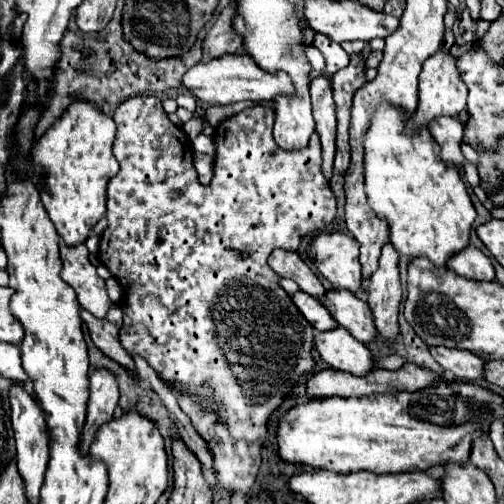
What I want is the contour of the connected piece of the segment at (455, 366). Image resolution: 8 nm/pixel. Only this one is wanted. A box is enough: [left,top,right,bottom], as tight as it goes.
[431,346,485,382]

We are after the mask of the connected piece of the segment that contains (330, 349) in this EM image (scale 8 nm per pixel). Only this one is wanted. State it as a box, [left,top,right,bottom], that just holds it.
[315,326,375,376]

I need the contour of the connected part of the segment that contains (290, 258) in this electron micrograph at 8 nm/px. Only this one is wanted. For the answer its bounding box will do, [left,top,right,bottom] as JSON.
[269,250,325,300]

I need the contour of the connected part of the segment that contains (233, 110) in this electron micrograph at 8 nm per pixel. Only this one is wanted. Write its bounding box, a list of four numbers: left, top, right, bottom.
[205,102,257,126]

